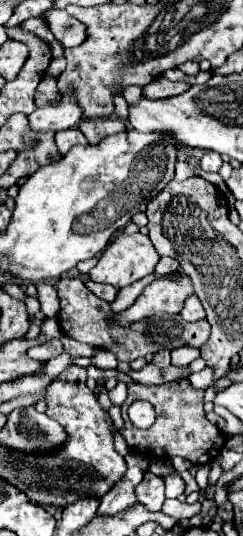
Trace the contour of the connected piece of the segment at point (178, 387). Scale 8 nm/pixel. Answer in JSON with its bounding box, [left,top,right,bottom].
[119,379,225,465]

